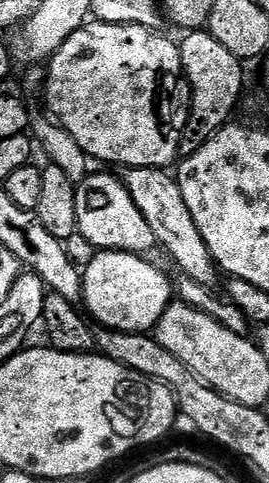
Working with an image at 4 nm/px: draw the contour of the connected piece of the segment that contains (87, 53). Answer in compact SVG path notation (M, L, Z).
M89 21L84 27L77 29L77 33L73 33L73 37L69 37L69 41L65 41L65 45L61 45L61 49L57 49L57 53L52 55L46 64L45 83L47 79L47 88L44 89L43 95L47 98L48 109L51 110L49 112L50 118L60 127L64 127L69 133L69 137L73 137L73 141L77 141L77 145L81 145L81 149L92 160L100 159L103 163L120 163L120 168L123 169L129 167L161 167L167 169L172 166L171 162L174 164L180 158L181 137L187 124L187 118L191 116L191 87L187 83L187 75L181 65L179 43L176 40L171 40L167 35L162 35L161 32L162 30L154 27L142 27L132 23Z

